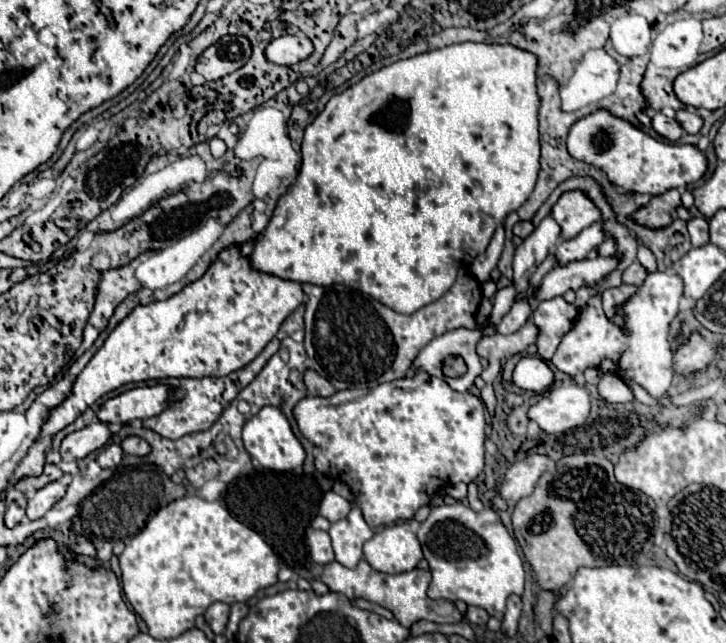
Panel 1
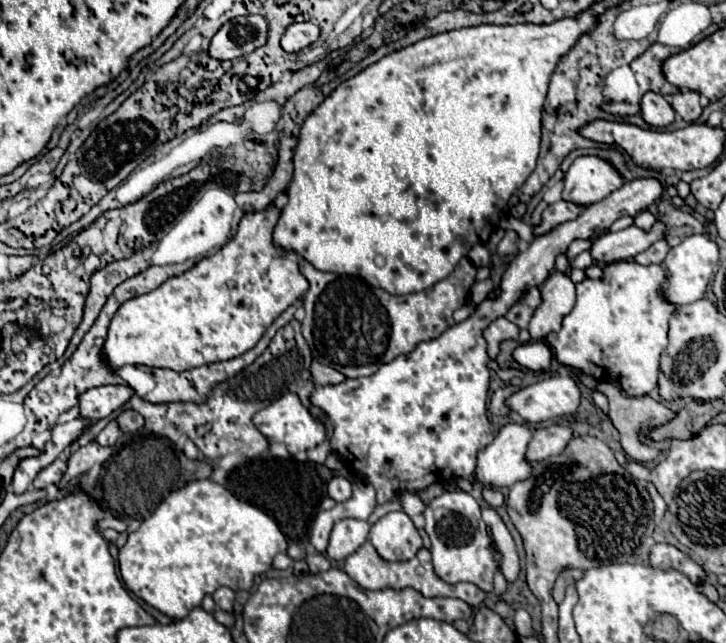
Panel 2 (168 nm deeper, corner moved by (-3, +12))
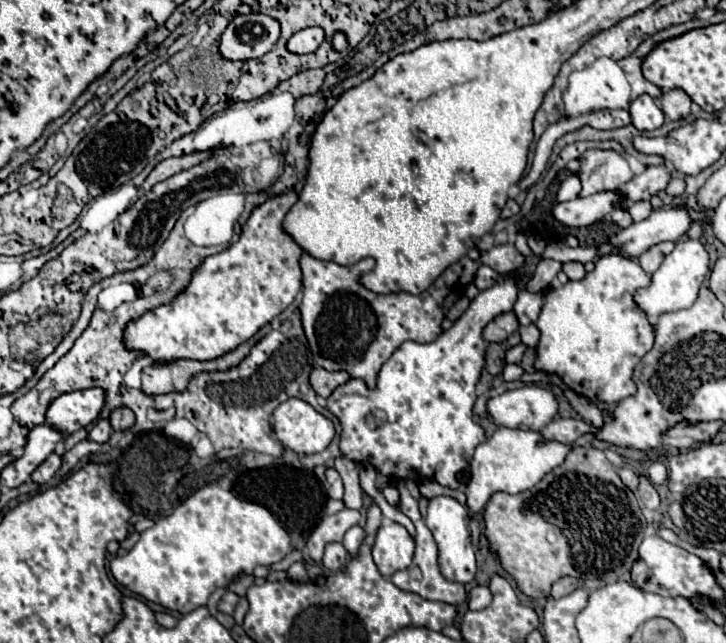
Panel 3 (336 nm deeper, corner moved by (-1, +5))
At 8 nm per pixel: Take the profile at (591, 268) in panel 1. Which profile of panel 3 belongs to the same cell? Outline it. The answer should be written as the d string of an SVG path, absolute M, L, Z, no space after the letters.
M662 207L654 209L650 217L640 223L632 223L630 227L622 229L610 241L618 247L620 253L638 257L648 247L662 243L662 241L678 241L686 235L692 225L692 217L684 207Z

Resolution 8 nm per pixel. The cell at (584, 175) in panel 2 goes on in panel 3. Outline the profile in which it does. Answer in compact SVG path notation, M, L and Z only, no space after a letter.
M590 149L582 159L584 161L578 171L582 181L582 197L594 195L598 191L618 189L634 177L628 161L612 149Z

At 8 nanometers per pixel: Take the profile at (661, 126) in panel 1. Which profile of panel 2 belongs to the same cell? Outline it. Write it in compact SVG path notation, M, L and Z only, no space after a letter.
M646 92L642 96L642 118L654 126L654 128L664 128L670 126L674 122L674 108L666 102L664 96L656 94L656 92Z

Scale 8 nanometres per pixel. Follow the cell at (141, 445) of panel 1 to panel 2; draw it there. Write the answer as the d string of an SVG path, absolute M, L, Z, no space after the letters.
M124 410L118 416L118 426L120 426L122 432L134 434L134 432L138 432L144 426L144 418L138 412L134 412L134 410Z

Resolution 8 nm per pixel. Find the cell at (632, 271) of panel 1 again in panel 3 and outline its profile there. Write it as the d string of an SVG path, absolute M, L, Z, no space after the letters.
M658 243L658 245L650 247L648 251L644 251L644 253L640 255L640 265L642 265L642 269L644 269L646 273L654 273L654 271L660 267L662 259L664 259L668 253L670 253L670 243Z

